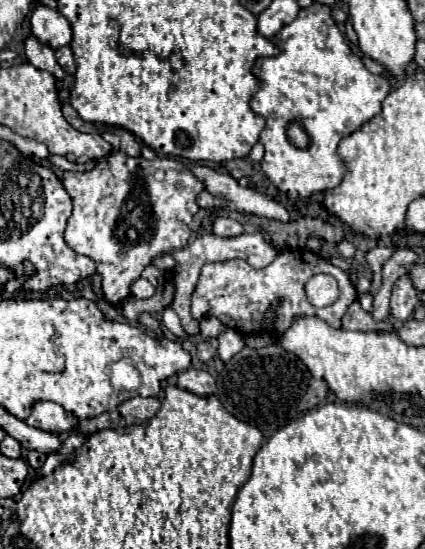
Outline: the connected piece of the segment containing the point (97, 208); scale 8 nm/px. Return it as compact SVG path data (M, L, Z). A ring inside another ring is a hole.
M122 152L100 160L90 172L64 172L62 184L74 202L64 240L76 254L96 262L104 296L112 304L130 296L130 284L156 256L188 244L190 222L198 212L196 196L204 190L204 184L176 158L146 160Z

